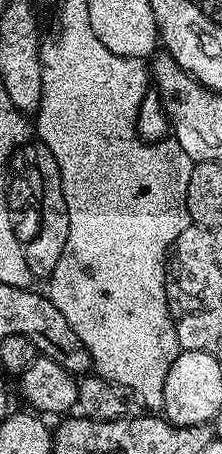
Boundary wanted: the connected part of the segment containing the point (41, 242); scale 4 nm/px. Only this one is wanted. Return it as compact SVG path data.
M43 142L26 143L24 157L29 164L29 175L22 180L18 191L26 192L27 200L35 202L35 205L39 206L39 218L42 219L41 231L36 235L36 239L24 246L25 261L30 277L37 279L38 276L41 282L45 282L55 270L55 266L59 262L59 254L63 254L63 246L67 246L67 230L69 229L67 202L63 198L58 162L51 149Z

